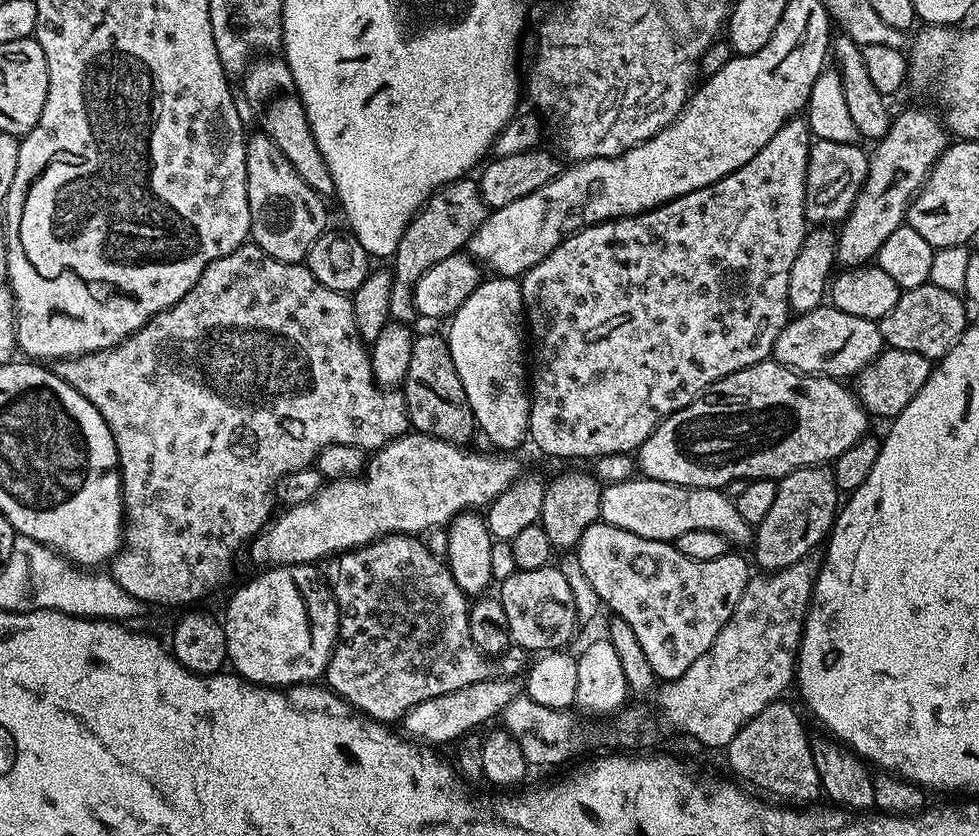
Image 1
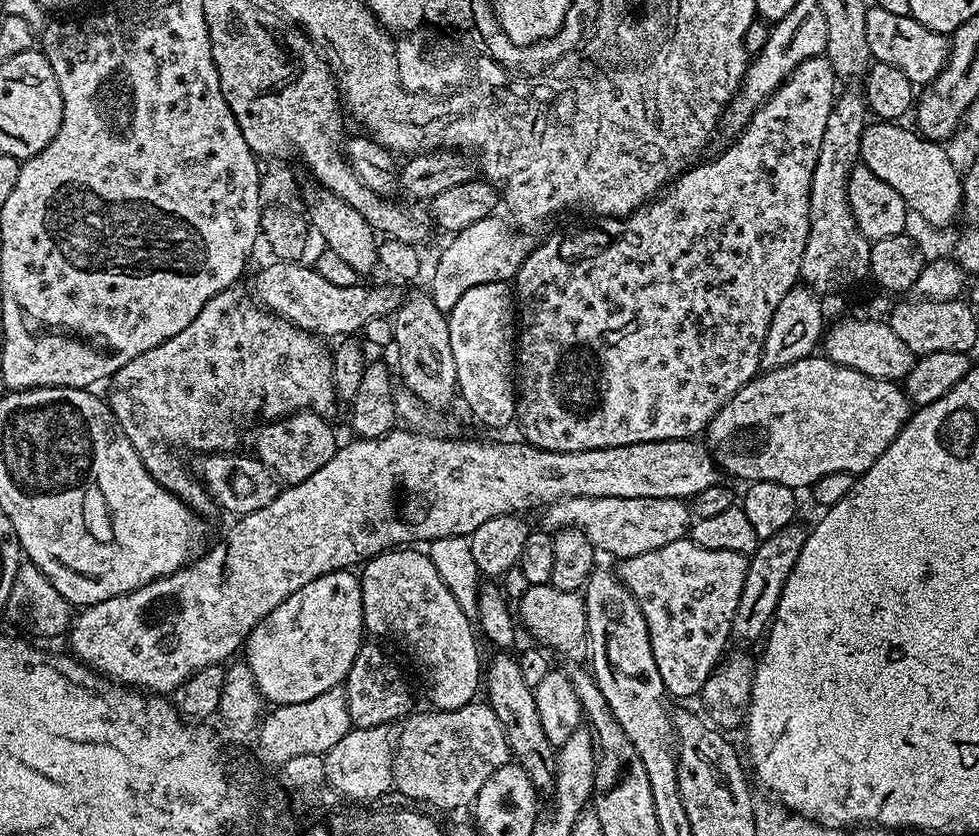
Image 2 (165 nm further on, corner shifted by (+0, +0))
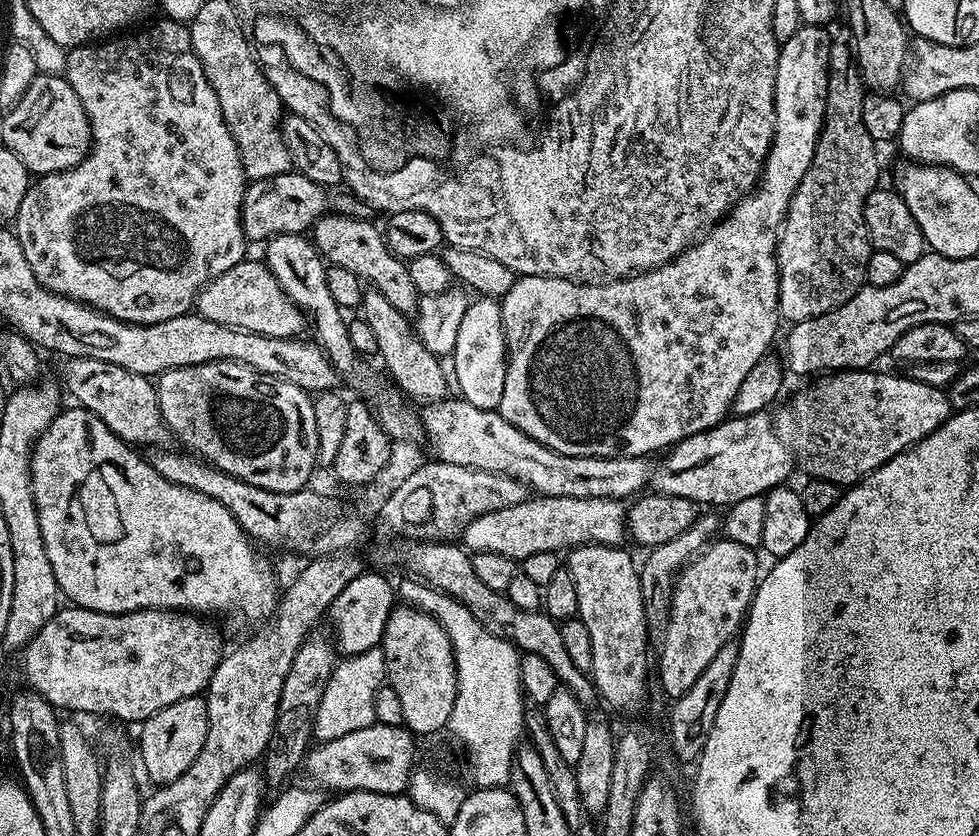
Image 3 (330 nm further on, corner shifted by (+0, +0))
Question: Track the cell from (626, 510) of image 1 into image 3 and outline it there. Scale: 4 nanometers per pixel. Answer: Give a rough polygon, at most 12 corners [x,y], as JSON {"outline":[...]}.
{"outline":[[533,495],[474,518],[463,547],[517,562],[623,545],[626,504]]}

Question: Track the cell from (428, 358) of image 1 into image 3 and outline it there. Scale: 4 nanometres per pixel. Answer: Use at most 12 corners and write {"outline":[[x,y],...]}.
{"outline":[[325,214],[310,239],[394,310],[422,294],[368,218]]}

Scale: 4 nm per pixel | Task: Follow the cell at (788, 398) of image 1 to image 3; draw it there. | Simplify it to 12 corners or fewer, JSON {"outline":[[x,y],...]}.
{"outline":[[840,370],[793,398],[794,460],[851,486],[938,430],[945,389]]}

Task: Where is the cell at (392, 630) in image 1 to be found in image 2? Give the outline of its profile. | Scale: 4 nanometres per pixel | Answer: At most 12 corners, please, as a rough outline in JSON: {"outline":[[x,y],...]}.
{"outline":[[361,643],[342,685],[353,728],[413,707],[399,666]]}

